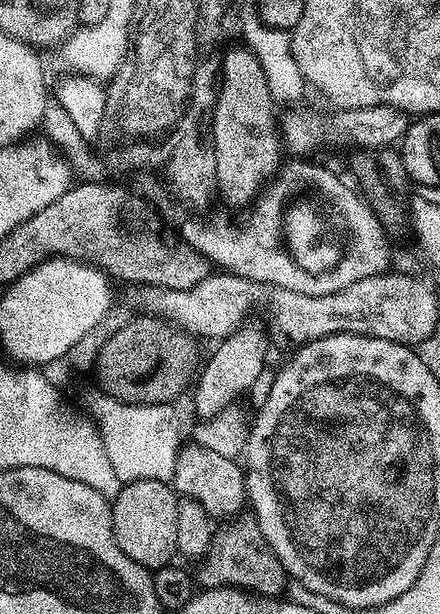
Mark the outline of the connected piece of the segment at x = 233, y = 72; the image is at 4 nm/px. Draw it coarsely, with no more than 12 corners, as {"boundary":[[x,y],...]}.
{"boundary":[[244,47],[219,61],[215,182],[248,206],[282,164],[275,102]]}

